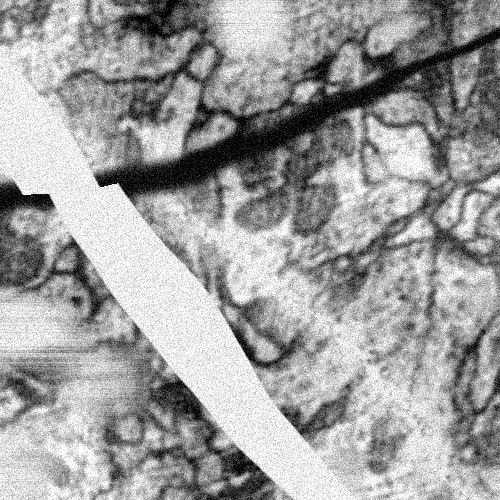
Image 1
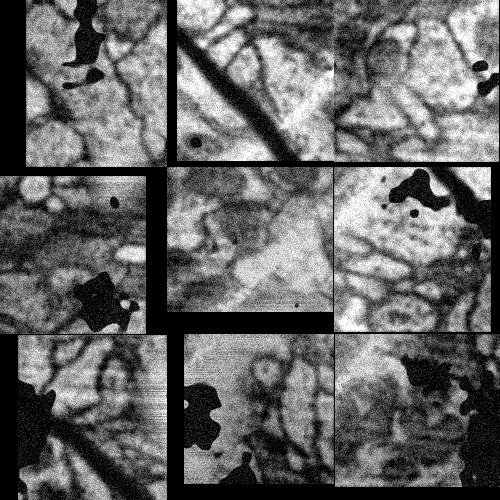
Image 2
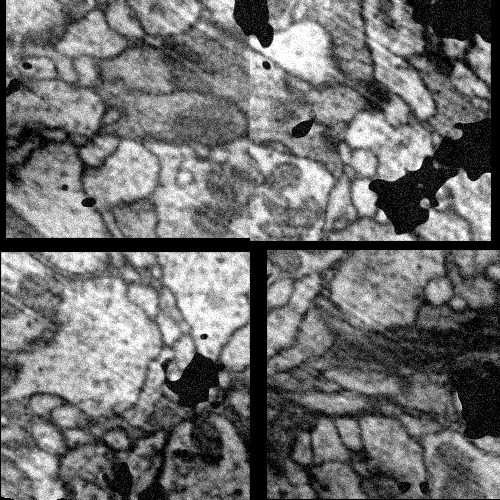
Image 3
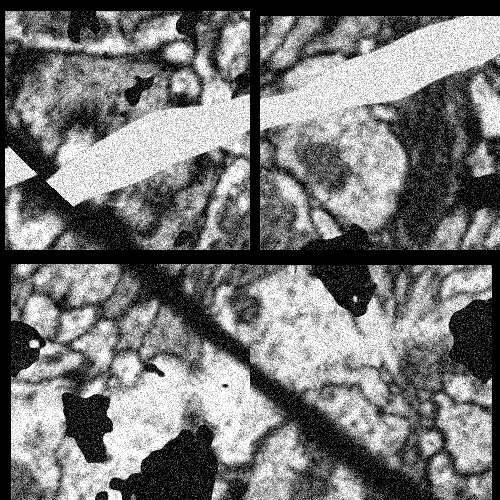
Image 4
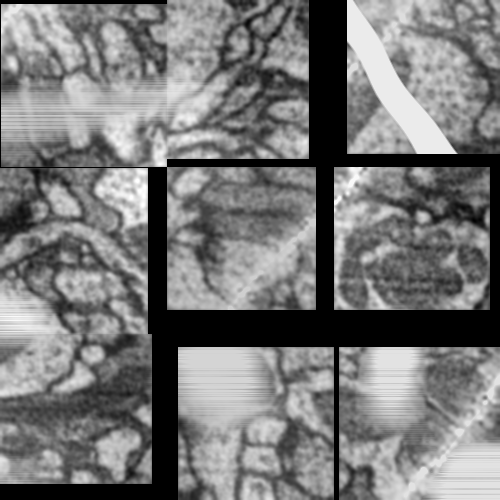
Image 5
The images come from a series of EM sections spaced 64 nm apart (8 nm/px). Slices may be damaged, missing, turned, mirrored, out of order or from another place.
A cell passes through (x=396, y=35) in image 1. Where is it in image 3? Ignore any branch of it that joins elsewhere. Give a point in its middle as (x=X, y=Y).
(x=438, y=292)

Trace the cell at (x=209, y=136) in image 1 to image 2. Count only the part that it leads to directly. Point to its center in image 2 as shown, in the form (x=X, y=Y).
(x=485, y=340)

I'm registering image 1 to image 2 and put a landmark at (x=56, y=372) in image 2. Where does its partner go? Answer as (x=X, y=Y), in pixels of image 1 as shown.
(x=392, y=170)

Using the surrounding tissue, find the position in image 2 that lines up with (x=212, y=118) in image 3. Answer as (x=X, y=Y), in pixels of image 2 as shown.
(x=331, y=29)

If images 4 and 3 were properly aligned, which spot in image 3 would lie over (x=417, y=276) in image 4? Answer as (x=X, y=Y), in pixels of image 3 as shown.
(x=306, y=384)

